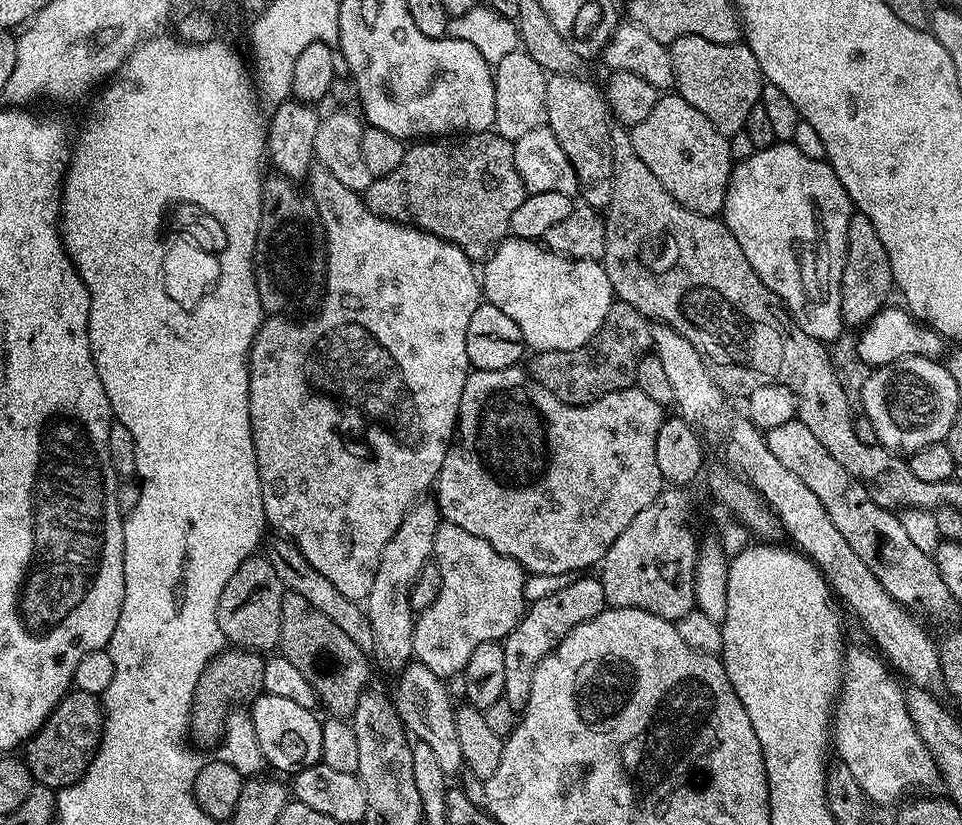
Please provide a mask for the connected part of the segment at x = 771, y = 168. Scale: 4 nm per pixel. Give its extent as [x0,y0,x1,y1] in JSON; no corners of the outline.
[724,142,853,341]

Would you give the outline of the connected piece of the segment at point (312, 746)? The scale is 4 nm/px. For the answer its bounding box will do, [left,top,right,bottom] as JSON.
[250,694,322,774]

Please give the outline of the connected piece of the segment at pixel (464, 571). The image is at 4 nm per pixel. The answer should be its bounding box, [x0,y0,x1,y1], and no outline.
[412,522,526,678]

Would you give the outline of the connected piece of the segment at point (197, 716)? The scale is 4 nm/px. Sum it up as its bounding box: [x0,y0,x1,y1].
[190,650,265,745]

